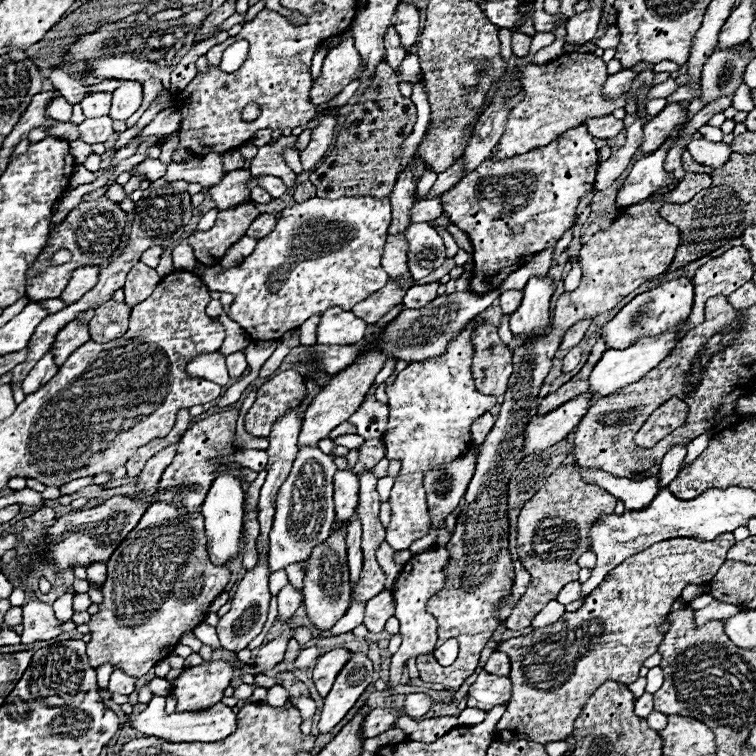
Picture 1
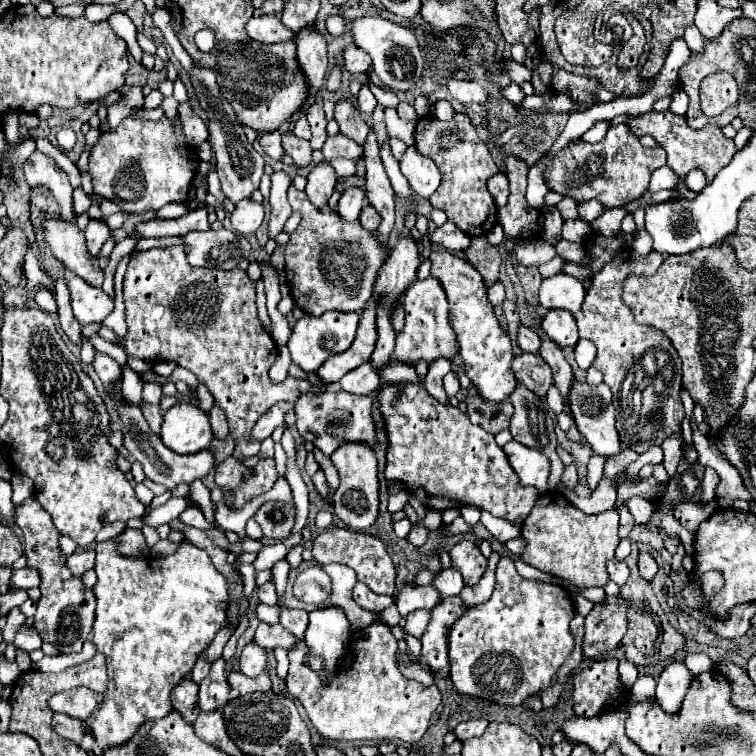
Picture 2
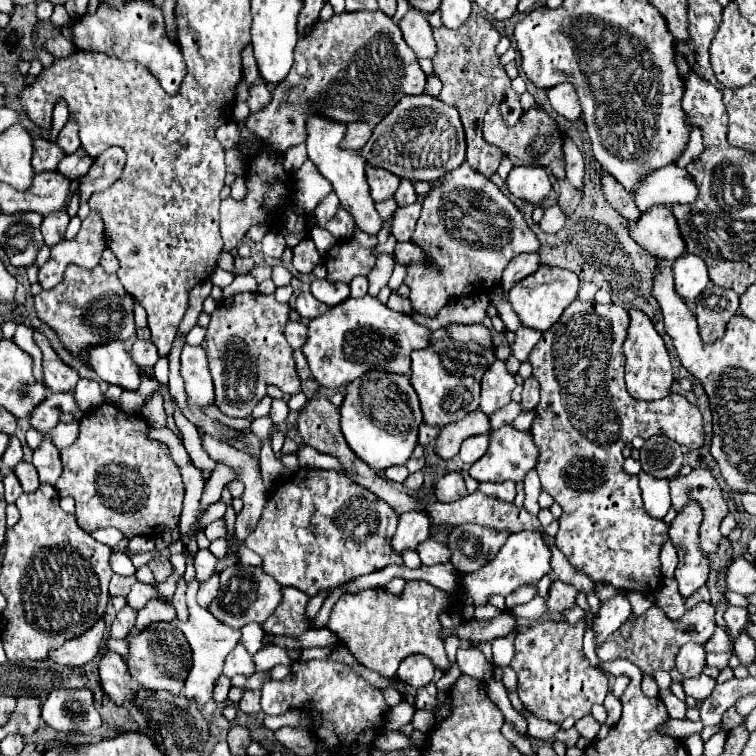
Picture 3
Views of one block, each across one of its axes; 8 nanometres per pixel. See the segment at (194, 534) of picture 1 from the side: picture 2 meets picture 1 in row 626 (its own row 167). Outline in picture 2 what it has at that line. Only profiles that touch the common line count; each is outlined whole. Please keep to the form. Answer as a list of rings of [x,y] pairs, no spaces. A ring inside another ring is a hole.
[[[164,116],[162,120],[126,118],[118,128],[100,136],[90,154],[90,176],[94,192],[116,202],[128,214],[160,210],[170,202],[184,202],[196,176],[196,156],[180,156],[176,144],[184,144],[180,120],[176,126]]]

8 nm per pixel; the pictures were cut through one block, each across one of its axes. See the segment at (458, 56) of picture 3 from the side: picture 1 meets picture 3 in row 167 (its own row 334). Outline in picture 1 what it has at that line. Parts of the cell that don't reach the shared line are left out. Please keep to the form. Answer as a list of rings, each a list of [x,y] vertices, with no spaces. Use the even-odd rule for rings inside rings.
[[[478,322],[472,332],[472,376],[480,394],[502,396],[512,374],[512,350],[500,340],[492,322]]]

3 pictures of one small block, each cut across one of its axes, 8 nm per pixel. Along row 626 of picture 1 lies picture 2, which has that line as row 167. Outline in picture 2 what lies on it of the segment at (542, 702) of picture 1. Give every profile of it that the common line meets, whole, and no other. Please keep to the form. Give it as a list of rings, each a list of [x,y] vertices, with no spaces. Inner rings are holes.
[[[626,124],[612,126],[604,140],[588,144],[582,140],[570,142],[552,160],[544,164],[544,180],[550,190],[584,202],[596,198],[604,208],[616,208],[642,196],[648,188],[650,174],[666,164],[666,152],[660,146],[644,148]]]

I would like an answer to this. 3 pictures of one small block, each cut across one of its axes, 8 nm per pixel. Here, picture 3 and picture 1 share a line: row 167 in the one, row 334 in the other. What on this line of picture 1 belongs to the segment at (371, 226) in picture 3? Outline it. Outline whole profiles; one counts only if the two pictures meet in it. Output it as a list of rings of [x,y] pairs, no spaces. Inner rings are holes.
[[[328,308],[320,316],[320,324],[316,330],[316,344],[332,346],[332,344],[352,344],[366,336],[366,322],[356,318],[352,310],[344,308]]]

